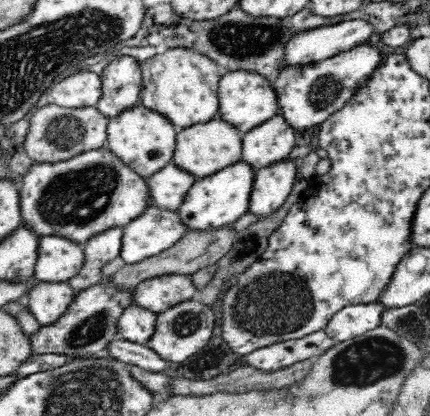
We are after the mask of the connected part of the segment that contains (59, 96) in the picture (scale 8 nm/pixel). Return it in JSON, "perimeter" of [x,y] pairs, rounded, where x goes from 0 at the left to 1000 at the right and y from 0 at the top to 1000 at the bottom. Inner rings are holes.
{"perimeter":[[[216,171],[170,175],[114,219],[123,248],[160,262],[223,255],[237,231],[235,183]]]}

